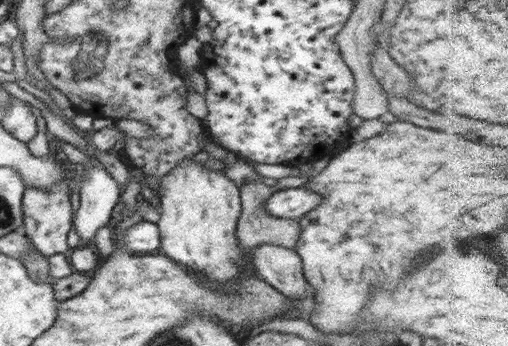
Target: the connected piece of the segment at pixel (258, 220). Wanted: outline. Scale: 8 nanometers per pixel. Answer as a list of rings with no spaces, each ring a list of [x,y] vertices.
[[[260,180],[244,184],[239,188],[241,192],[241,214],[237,221],[236,239],[240,247],[255,248],[260,244],[281,245],[294,248],[300,235],[299,220],[272,217],[265,211],[265,201],[270,197],[273,189],[267,187]]]

